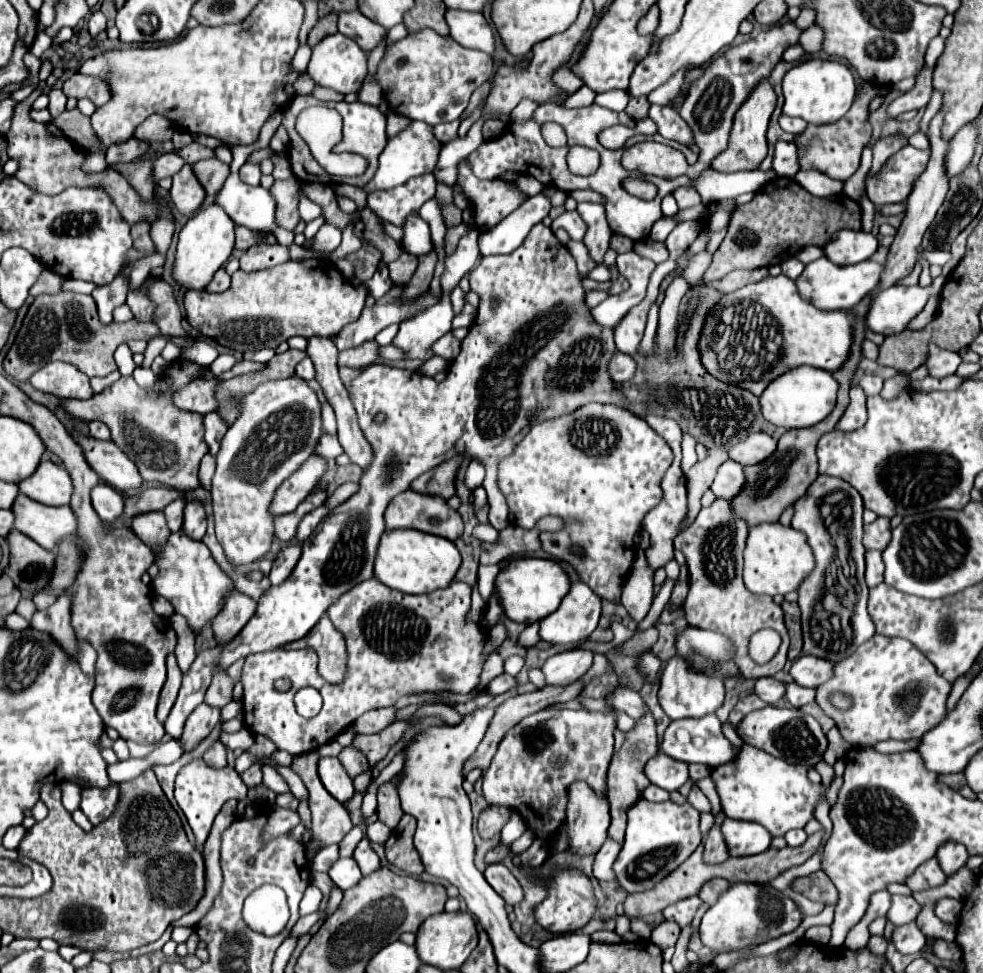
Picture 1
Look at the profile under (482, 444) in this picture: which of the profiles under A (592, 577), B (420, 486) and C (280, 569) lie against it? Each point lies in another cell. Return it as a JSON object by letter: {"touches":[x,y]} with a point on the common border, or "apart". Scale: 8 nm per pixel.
{"A":{"touches":[588,403]},"B":{"touches":[432,469]},"C":{"touches":[289,574]}}

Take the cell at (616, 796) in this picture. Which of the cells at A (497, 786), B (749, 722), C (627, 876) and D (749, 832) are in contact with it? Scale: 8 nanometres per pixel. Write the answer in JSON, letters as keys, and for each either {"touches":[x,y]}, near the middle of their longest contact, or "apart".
{"A":{"touches":[610,761]},"B":"apart","C":{"touches":[627,820]},"D":"apart"}

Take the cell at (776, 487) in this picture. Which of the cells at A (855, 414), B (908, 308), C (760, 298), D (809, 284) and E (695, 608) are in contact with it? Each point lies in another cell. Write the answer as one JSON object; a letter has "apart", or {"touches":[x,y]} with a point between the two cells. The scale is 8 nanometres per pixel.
{"A":{"touches":[845,408]},"B":{"touches":[866,308]},"C":{"touches":[853,341]},"D":{"touches":[864,297]},"E":{"touches":[733,516]}}

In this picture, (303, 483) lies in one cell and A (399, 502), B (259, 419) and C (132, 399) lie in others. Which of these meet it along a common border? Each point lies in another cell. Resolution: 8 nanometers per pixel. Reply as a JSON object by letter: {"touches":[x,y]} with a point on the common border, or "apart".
{"A":"apart","B":{"touches":[284,481]},"C":"apart"}

